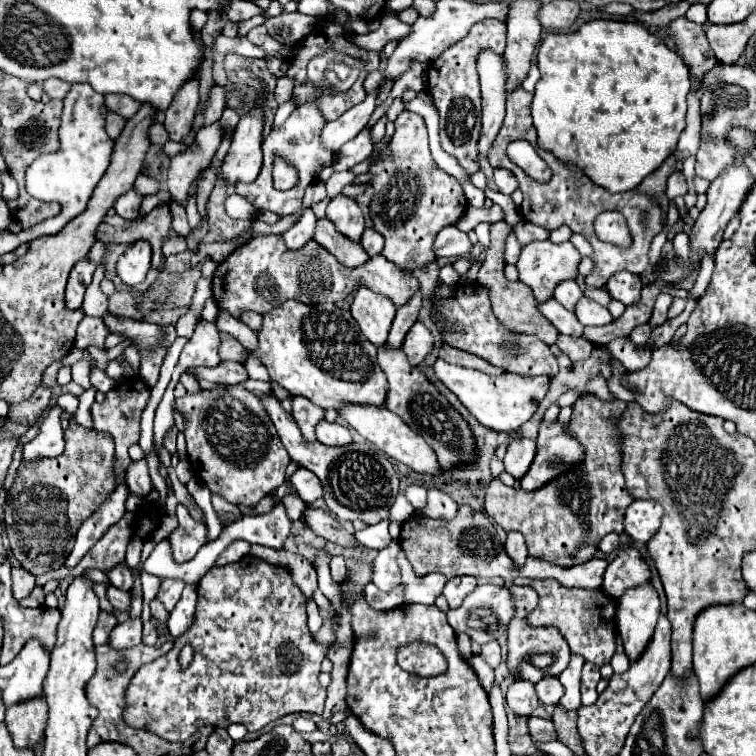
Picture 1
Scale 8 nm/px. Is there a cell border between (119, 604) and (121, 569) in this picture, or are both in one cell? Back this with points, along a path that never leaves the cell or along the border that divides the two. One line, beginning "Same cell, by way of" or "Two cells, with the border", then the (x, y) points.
Two cells, with the border (112, 585), (116, 588), (131, 593)

